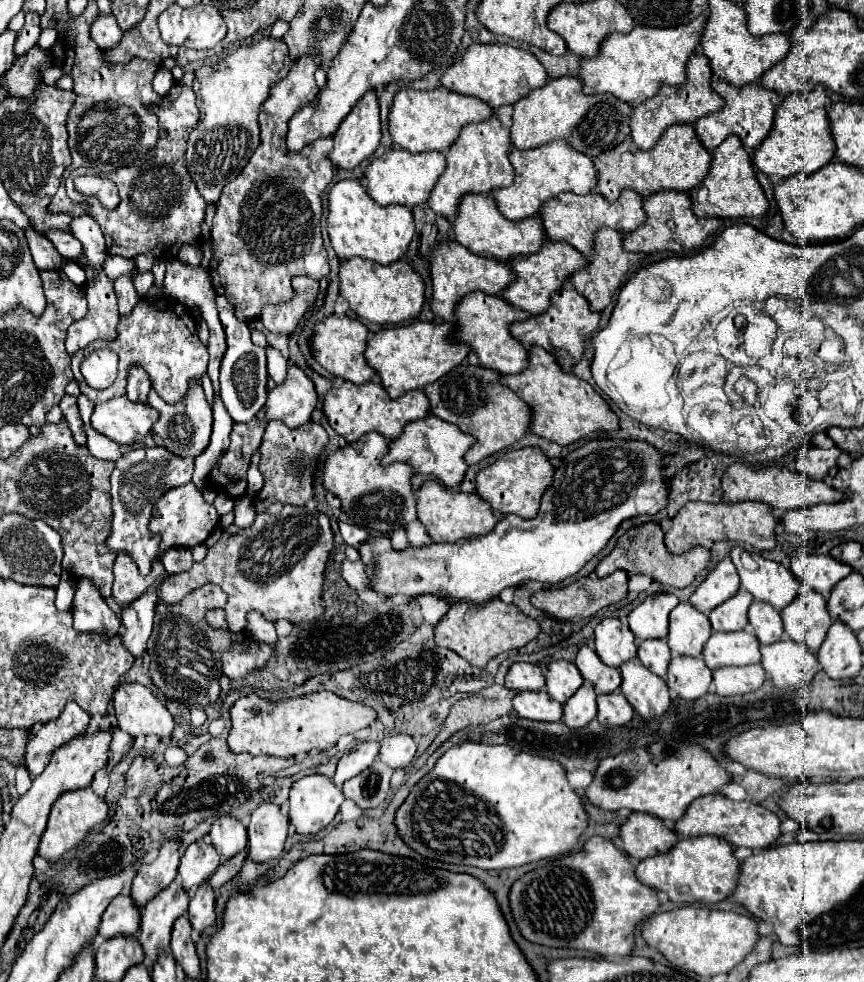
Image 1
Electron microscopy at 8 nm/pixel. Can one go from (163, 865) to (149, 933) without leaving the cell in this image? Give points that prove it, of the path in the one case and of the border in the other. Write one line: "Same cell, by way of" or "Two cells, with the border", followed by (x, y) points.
Two cells, with the border (141, 907), (144, 907), (150, 900), (153, 900), (156, 894), (159, 894), (161, 891), (163, 891), (164, 888), (167, 888), (178, 877)

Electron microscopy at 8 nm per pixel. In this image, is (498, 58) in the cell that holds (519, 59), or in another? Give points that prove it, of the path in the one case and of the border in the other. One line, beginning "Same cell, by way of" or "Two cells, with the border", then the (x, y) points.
Same cell, by way of (508, 63)

